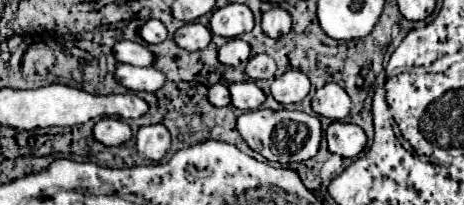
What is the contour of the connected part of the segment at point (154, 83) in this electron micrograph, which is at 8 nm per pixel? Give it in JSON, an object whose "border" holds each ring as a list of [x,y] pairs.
{"border":[[[118,65],[116,79],[130,91],[158,91],[166,83],[166,75],[156,67]]]}

